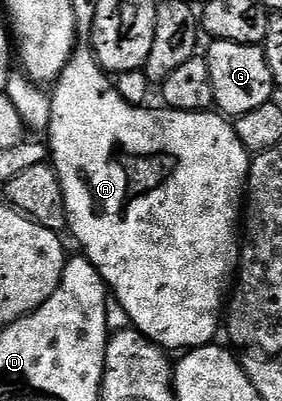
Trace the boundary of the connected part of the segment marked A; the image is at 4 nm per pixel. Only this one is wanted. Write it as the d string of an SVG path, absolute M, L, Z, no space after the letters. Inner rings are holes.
M79 46L71 54L71 61L65 66L65 70L61 70L59 79L54 81L53 89L49 99L51 101L51 125L47 127L45 133L46 139L49 141L49 160L55 169L57 178L61 182L61 190L65 198L65 210L67 211L67 228L69 232L75 235L75 240L80 244L82 255L87 257L89 262L93 262L93 266L101 274L101 278L106 282L110 295L119 299L119 304L123 307L123 312L128 316L130 323L135 331L146 336L148 340L159 345L164 350L172 350L171 348L179 348L178 350L190 350L192 348L203 348L205 345L212 343L216 339L215 335L221 332L221 317L225 312L225 301L228 299L229 293L233 287L233 281L237 275L239 266L239 250L241 247L241 213L245 208L245 189L247 186L247 175L251 172L252 153L248 152L245 146L241 146L241 138L237 138L235 133L235 125L228 117L220 114L215 110L204 110L202 112L182 112L176 108L166 106L158 106L159 108L151 108L152 106L140 106L138 104L130 104L125 102L125 98L121 98L121 94L115 89L112 77L104 72L103 67L95 60L95 54L90 47Z

